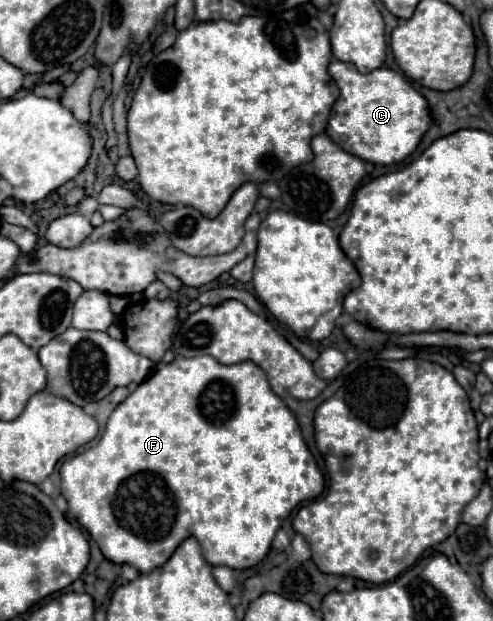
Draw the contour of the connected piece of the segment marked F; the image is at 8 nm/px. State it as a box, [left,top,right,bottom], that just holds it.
[60,355,324,573]

